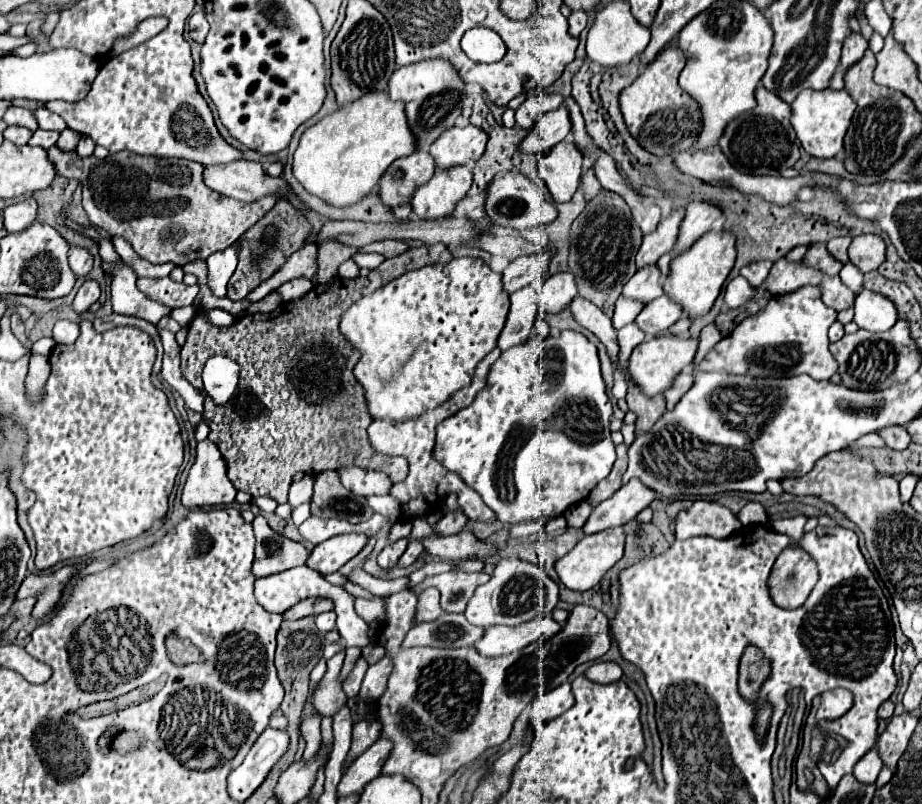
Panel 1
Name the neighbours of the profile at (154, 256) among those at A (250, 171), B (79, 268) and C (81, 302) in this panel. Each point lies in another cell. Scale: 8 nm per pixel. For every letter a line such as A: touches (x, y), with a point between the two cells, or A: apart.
A: touches (232, 196)
B: apart
C: apart

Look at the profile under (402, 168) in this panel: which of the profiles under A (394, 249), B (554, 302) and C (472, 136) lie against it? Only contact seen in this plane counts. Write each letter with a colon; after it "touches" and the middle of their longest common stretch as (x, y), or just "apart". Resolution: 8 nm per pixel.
A: apart
B: apart
C: touches (433, 158)

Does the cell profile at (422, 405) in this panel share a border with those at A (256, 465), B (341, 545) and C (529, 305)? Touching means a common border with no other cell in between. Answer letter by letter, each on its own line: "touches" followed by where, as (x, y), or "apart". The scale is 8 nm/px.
A: touches (351, 342)
B: apart
C: touches (504, 322)

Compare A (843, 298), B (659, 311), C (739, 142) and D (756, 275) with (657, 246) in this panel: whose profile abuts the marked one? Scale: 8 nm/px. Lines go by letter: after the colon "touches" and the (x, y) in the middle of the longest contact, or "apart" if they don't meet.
A: apart
B: apart
C: apart
D: apart

